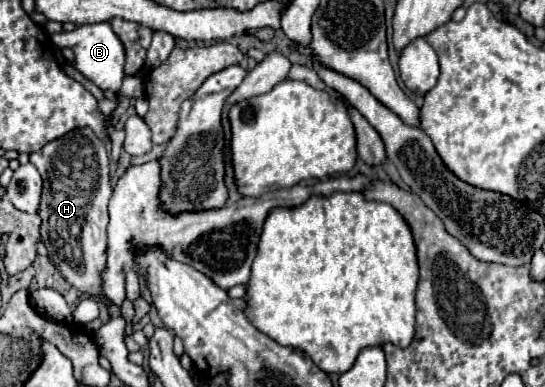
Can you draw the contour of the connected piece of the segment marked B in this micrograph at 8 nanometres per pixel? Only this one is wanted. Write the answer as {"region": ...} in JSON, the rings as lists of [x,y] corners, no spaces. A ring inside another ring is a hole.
{"region":[[[94,23],[94,25],[80,25],[70,33],[54,35],[54,41],[62,41],[62,47],[72,47],[74,63],[72,67],[80,71],[88,81],[92,81],[102,91],[120,91],[124,79],[124,47],[120,39],[114,35],[110,23]]]}

